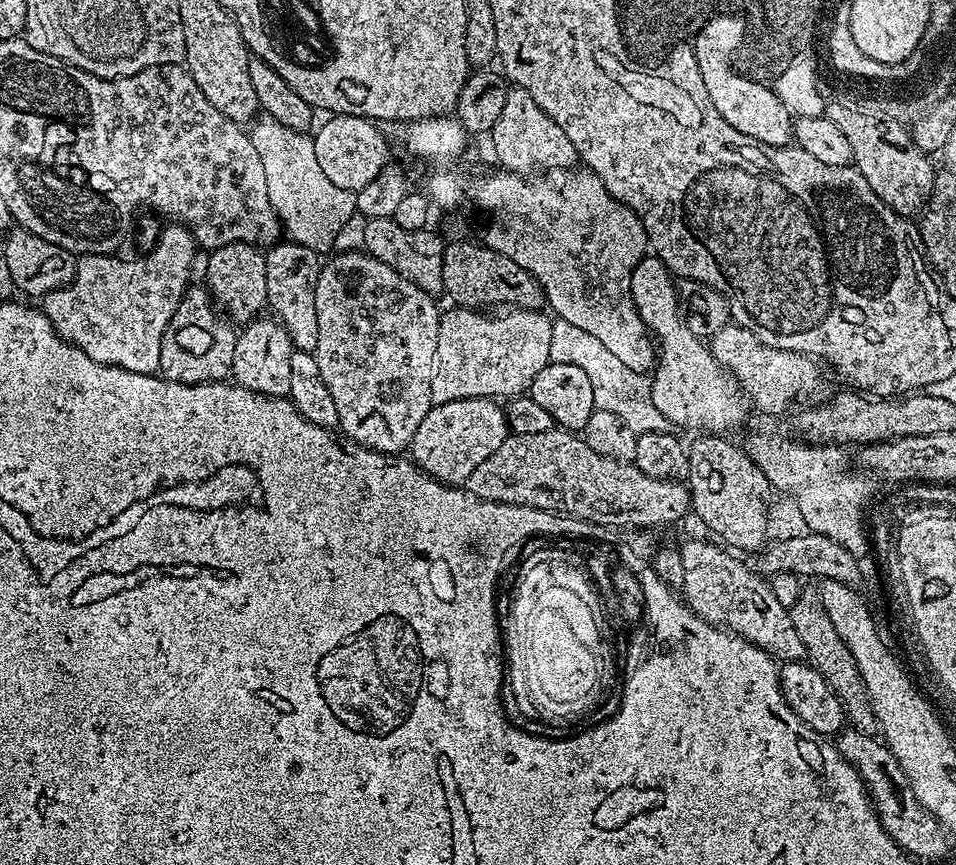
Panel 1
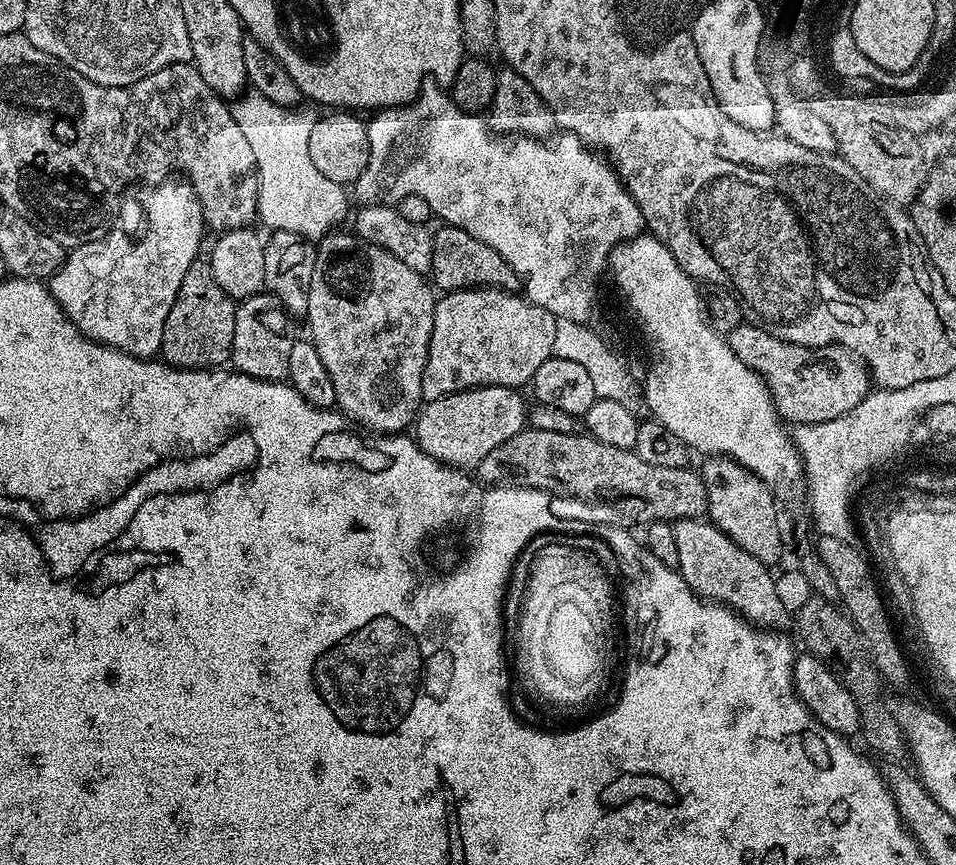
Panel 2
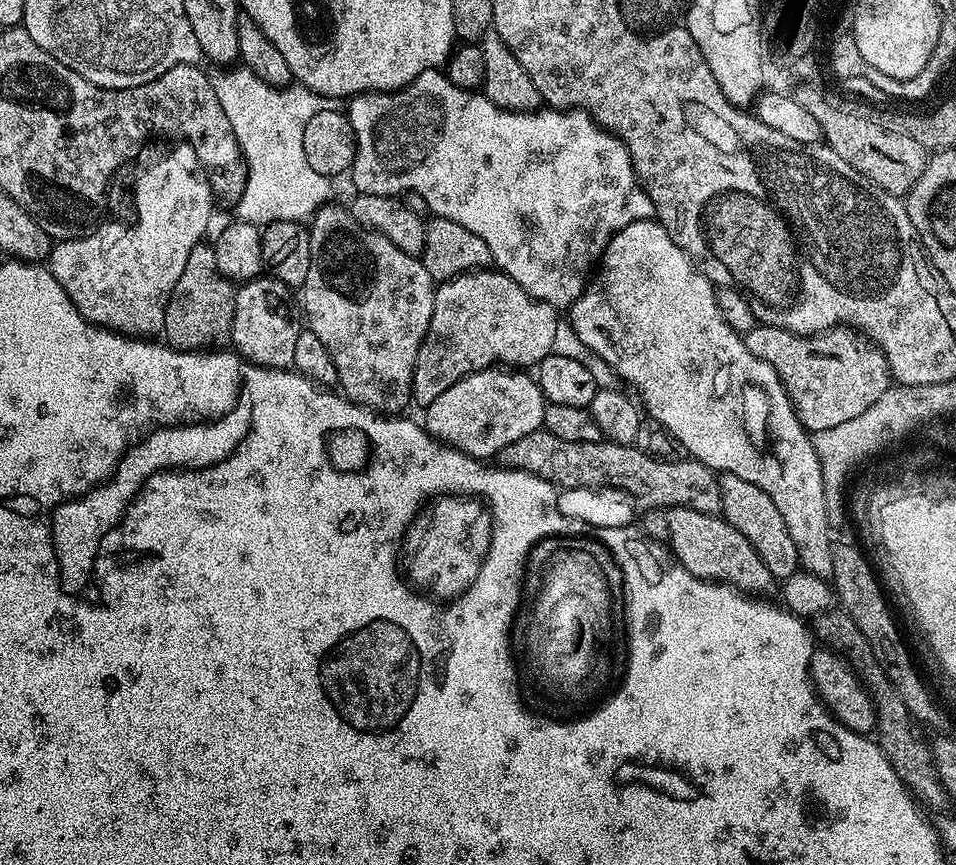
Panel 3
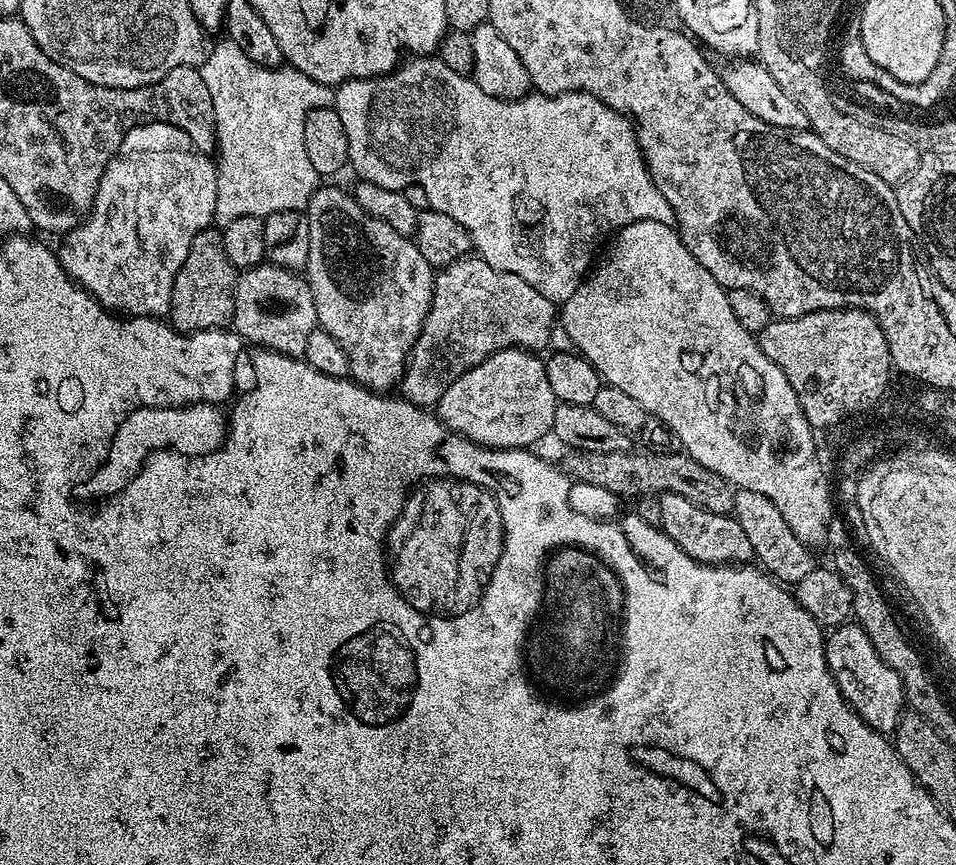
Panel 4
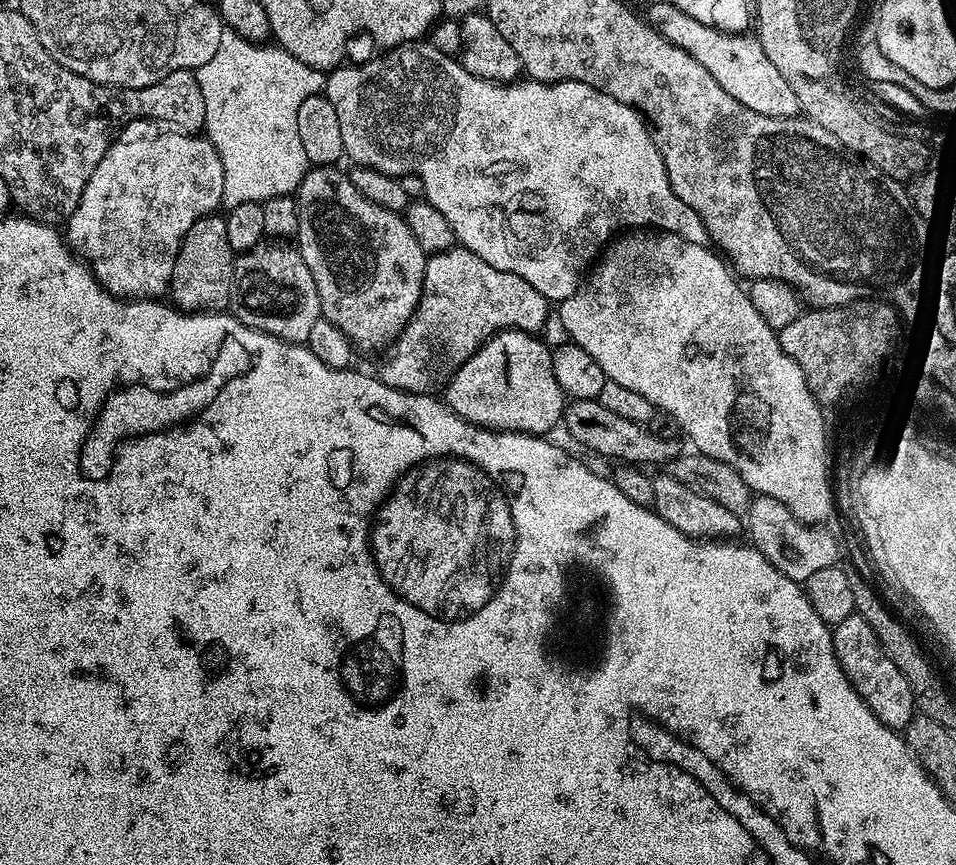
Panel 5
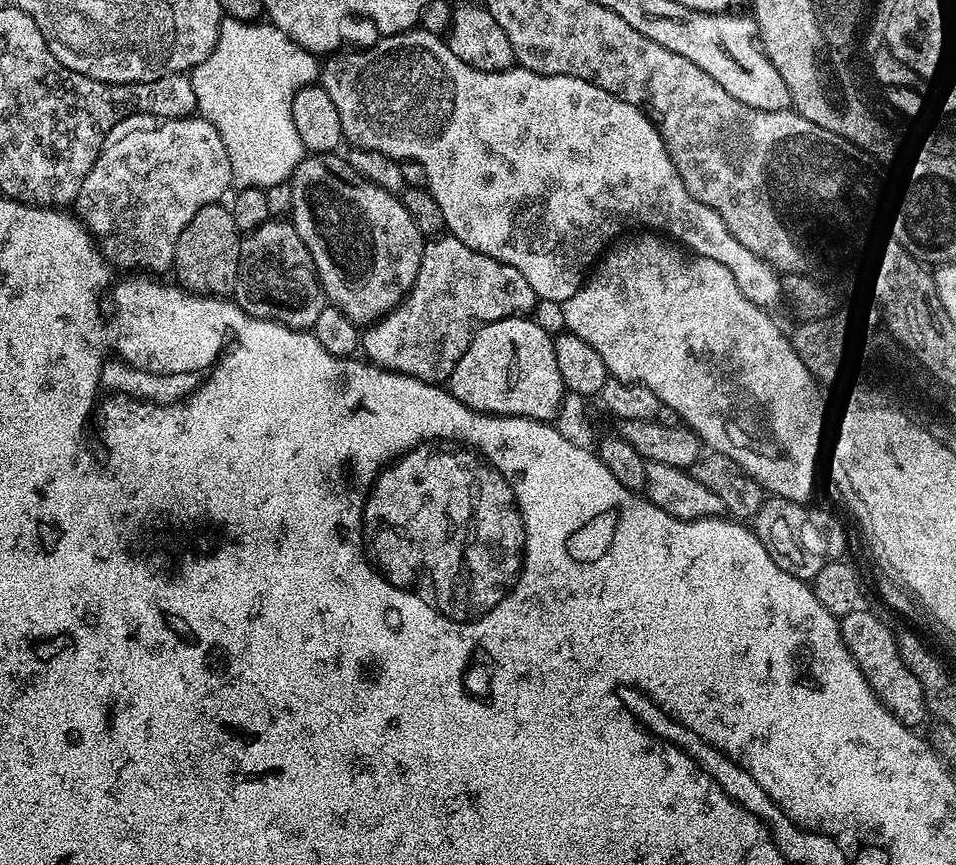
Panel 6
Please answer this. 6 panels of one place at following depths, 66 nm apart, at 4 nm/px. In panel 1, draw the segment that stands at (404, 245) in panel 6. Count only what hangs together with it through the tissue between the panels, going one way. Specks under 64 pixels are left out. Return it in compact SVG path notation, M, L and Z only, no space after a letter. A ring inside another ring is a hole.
M357 250L351 252L337 252L332 256L333 260L319 265L317 282L314 284L314 305L318 318L318 342L314 351L318 370L322 373L322 382L330 389L330 395L334 398L334 406L338 410L338 428L344 431L356 444L369 448L372 452L384 452L383 454L400 454L411 445L414 433L418 431L418 425L422 418L432 409L430 398L430 374L434 362L434 350L438 350L438 326L442 315L442 308L435 304L433 293L414 286L398 270L386 266L386 262L378 262L378 258L369 256L367 251Z

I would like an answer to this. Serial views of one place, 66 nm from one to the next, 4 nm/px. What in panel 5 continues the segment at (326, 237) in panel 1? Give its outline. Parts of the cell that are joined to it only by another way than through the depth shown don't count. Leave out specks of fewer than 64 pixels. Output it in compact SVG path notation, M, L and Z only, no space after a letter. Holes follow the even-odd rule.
M225 30L214 58L210 58L206 66L195 69L195 74L204 103L203 131L218 150L218 158L222 158L223 203L233 208L242 202L263 204L268 199L292 196L310 167L298 136L298 108L306 98L323 93L325 73L306 66L306 62L298 62L294 54L275 43L247 40Z

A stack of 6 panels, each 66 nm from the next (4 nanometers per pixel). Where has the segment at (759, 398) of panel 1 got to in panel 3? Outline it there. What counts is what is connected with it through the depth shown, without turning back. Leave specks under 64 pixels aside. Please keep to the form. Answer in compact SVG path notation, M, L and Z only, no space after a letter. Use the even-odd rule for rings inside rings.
M757 323L756 327L743 333L744 345L754 358L762 358L778 374L778 378L790 402L800 425L809 433L830 430L830 426L839 426L842 422L850 422L850 418L858 418L862 410L868 410L890 386L888 360L880 353L880 349L854 328L837 326L825 332L814 332L810 336L800 336L797 332L787 332L769 324Z

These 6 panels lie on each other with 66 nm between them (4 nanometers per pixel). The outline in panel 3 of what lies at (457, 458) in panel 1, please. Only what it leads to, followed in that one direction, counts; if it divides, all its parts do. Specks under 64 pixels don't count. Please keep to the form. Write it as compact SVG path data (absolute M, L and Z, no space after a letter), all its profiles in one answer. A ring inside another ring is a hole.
M497 366L470 374L454 382L450 390L438 394L438 398L423 409L422 427L451 448L465 452L475 460L487 461L510 446L510 442L518 442L518 438L526 438L526 434L541 431L545 407L546 401L535 375Z

